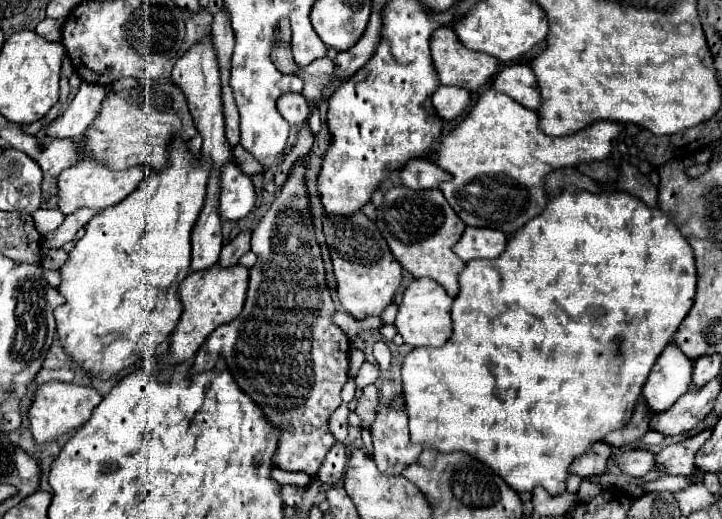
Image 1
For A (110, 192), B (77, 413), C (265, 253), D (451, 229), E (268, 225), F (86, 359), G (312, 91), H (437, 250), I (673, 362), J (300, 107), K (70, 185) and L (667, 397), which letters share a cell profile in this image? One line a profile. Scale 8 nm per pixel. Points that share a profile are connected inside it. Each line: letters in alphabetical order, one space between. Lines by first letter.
A K
B
C E
D H
F
G
I L
J

